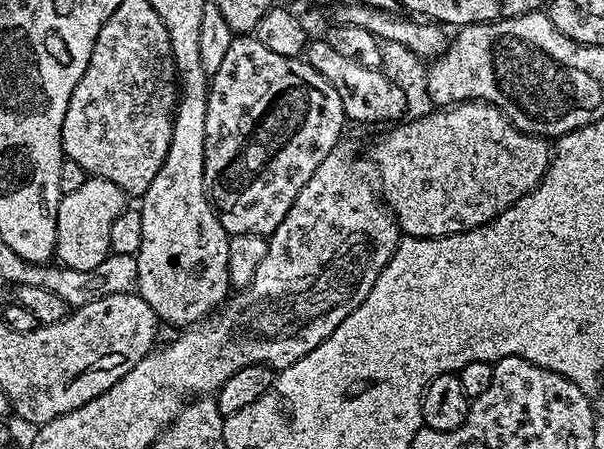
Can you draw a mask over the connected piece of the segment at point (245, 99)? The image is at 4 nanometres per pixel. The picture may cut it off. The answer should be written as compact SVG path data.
M234 37L227 49L227 54L223 57L223 65L219 65L219 69L209 81L207 137L205 138L205 191L209 194L209 202L213 204L213 210L217 212L217 219L223 225L225 232L229 236L239 233L259 233L266 237L272 235L273 230L283 221L283 217L287 217L303 185L311 181L311 173L315 173L315 169L323 165L323 157L327 157L327 153L331 153L331 149L335 149L335 145L341 142L343 138L341 130L345 126L347 126L347 120L343 101L339 101L339 93L335 93L335 89L331 89L328 81L319 73L315 73L315 69L311 69L311 65L306 63L304 58L279 57L279 53L266 49L255 37Z

